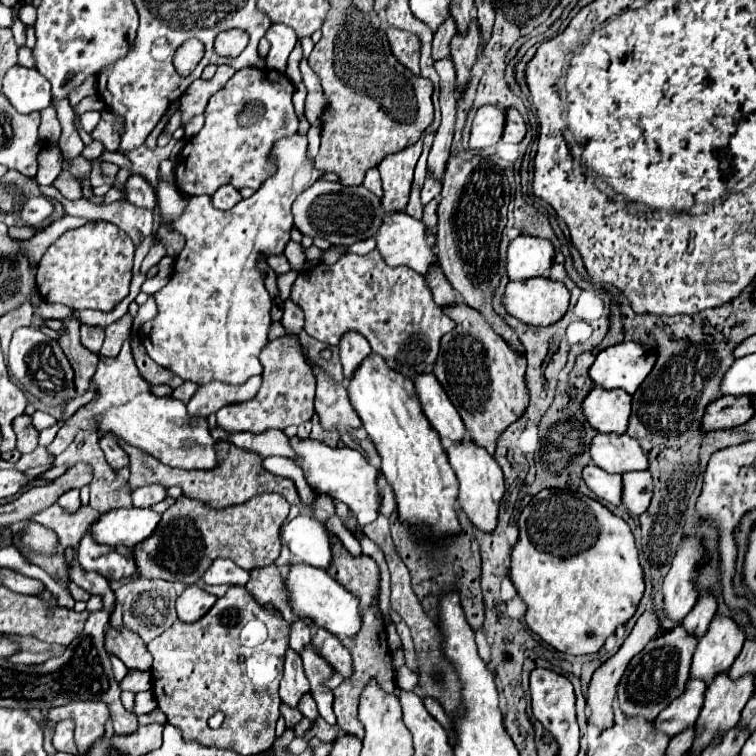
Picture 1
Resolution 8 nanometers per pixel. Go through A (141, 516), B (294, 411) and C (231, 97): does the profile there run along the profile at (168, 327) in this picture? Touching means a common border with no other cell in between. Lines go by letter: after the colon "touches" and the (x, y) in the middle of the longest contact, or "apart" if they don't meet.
A: apart
B: touches (258, 357)
C: touches (271, 159)

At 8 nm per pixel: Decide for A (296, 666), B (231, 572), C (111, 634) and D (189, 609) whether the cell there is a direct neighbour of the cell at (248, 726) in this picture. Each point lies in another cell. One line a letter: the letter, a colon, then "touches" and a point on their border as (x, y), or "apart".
A: touches (281, 678)
B: touches (237, 584)
C: touches (151, 656)
D: touches (201, 618)

